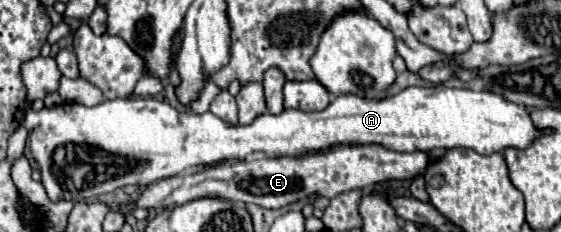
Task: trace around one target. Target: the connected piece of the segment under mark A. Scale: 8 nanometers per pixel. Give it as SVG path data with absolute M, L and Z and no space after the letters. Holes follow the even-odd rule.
M442 84L438 86L408 86L402 92L394 96L386 96L380 100L366 98L366 96L354 96L354 94L340 94L334 96L328 108L320 112L302 112L302 110L284 110L282 114L260 114L252 124L240 126L230 124L212 112L196 114L196 112L178 112L168 102L160 102L154 98L116 98L116 100L104 100L92 108L82 104L60 104L52 108L42 108L40 112L26 112L26 118L22 122L28 128L28 142L30 152L34 160L40 166L42 172L42 184L46 188L46 194L50 200L84 200L98 194L112 192L116 188L124 188L128 184L148 186L152 182L158 182L162 178L178 176L188 168L198 166L214 166L218 162L232 162L232 160L248 160L254 152L266 154L266 156L304 156L308 152L326 152L334 144L378 144L390 150L398 152L436 152L436 150L450 150L450 148L470 148L478 154L494 154L502 152L504 148L526 148L534 138L538 138L542 132L534 130L532 120L528 116L528 110L524 106L518 106L514 102L504 100L498 94L482 92L482 90L466 90L466 88L446 88ZM62 144L90 144L98 146L110 154L118 154L122 158L134 160L136 166L130 166L124 176L110 176L106 182L98 182L90 186L90 182L82 180L82 188L78 190L78 184L72 180L58 180L58 174L52 172L52 156L54 150Z

